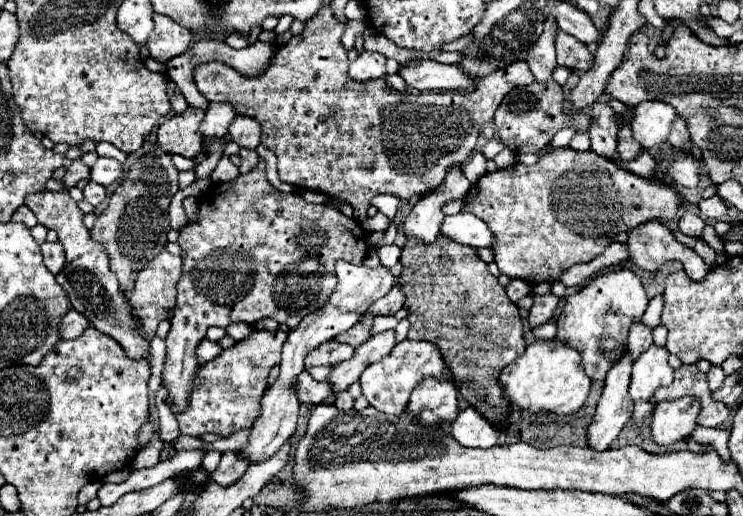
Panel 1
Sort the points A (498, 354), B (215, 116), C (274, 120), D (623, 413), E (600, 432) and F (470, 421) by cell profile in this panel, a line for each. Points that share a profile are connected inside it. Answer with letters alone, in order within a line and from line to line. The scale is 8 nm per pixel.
A
B
C
D E
F

